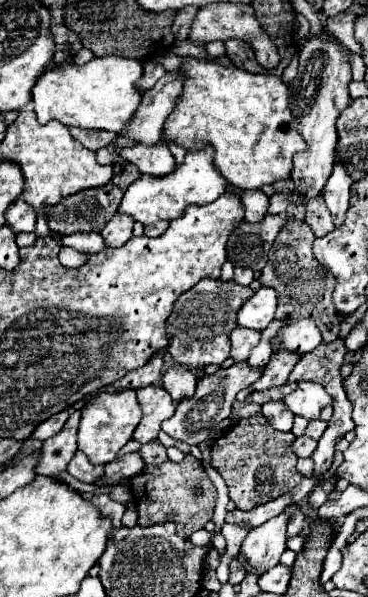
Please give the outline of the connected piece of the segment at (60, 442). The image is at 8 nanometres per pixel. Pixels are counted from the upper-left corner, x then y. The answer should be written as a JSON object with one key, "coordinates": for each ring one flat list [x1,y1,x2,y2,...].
{"coordinates":[[70,409,70,419,66,421,64,429,42,443,38,451,38,465,36,465,38,475,56,477,66,471,66,465,70,463,74,451,78,449,76,447,78,421,80,421,80,411]]}

